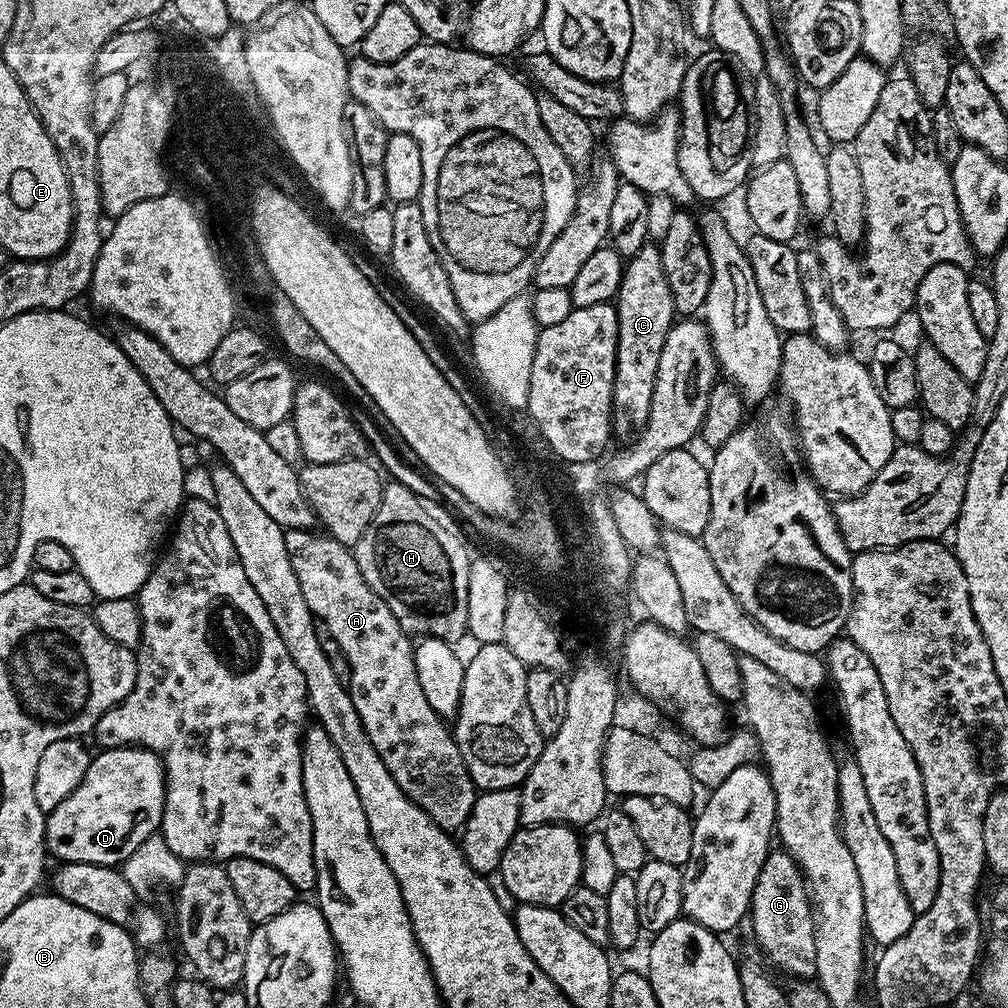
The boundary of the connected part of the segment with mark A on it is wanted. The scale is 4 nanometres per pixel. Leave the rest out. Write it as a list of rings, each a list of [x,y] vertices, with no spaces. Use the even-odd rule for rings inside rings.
[[[290,529],[284,537],[290,566],[298,574],[306,606],[334,634],[350,666],[346,687],[370,742],[374,742],[374,750],[386,762],[394,782],[419,808],[426,810],[440,829],[459,833],[470,818],[478,789],[466,770],[449,725],[444,725],[447,723],[422,694],[413,641],[402,630],[398,618],[390,614],[390,606],[362,578],[355,555],[345,545],[320,530]]]

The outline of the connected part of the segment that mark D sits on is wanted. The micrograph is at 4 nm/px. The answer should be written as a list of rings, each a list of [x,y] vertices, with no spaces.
[[[139,746],[97,753],[74,794],[58,802],[44,821],[47,851],[65,864],[123,865],[146,838],[157,835],[164,817],[164,762],[156,753]]]

